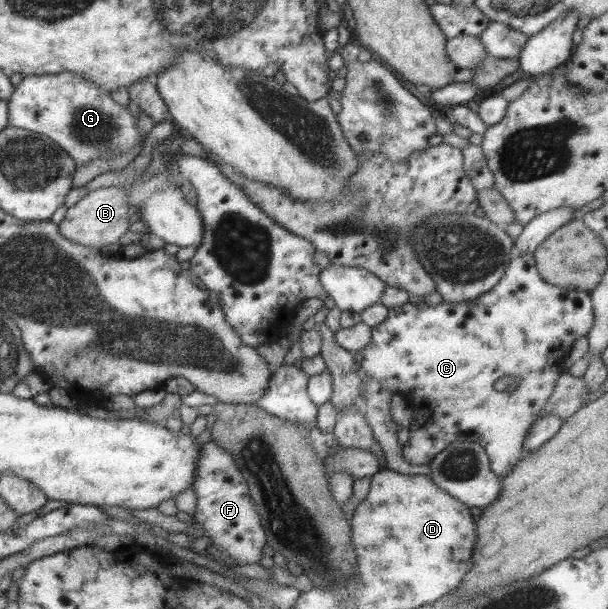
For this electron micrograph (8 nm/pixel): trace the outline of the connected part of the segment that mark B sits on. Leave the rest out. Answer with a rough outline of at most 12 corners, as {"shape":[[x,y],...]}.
{"shape":[[126,190],[90,191],[58,232],[90,247],[118,242],[130,225]]}

